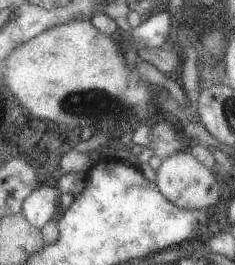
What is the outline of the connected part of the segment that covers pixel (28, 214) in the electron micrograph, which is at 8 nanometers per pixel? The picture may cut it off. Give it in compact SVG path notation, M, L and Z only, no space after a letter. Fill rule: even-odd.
M43 185L38 186L33 193L31 193L28 197L25 197L22 202L22 215L27 219L29 224L32 224L35 228L41 229L43 224L50 220L51 216L53 216L53 212L55 212L55 198L57 198L58 192L63 191L63 187L61 185L61 190L57 191L55 189L56 186Z

